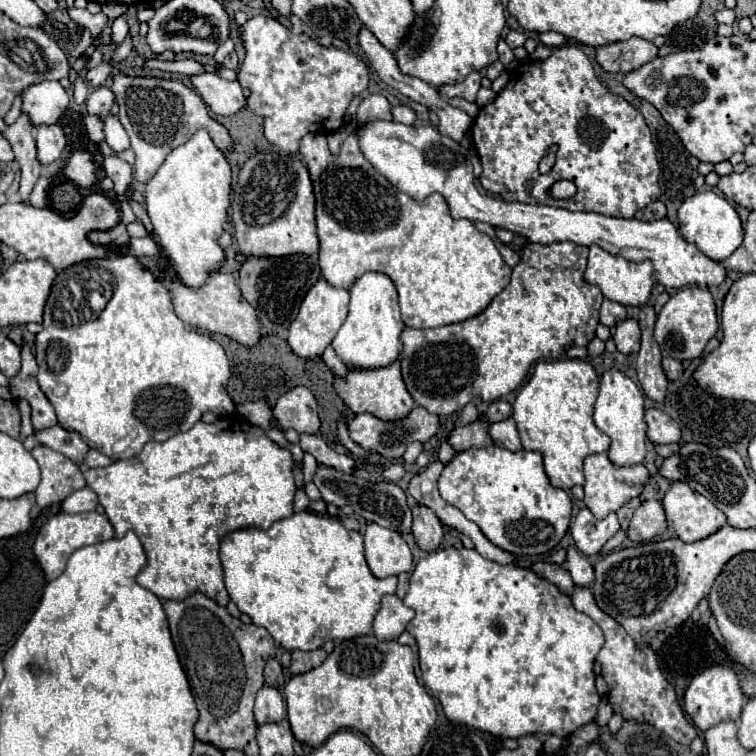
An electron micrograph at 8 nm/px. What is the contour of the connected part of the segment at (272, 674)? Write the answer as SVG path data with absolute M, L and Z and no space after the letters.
M269 658L267 664L265 664L265 684L267 686L275 686L275 688L283 688L283 670L281 670L281 664L279 660L275 658Z

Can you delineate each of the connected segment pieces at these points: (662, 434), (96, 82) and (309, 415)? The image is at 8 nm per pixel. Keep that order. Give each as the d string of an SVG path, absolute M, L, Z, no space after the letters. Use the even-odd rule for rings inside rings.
M649 408L645 410L645 422L647 422L647 438L653 444L671 444L681 440L681 430L679 424L669 418L663 410L659 408Z
M101 62L97 68L87 70L87 72L85 72L85 78L87 78L87 84L89 84L91 88L99 88L99 86L103 86L103 84L107 82L109 74L111 74L111 64Z
M297 386L283 394L273 406L273 418L279 422L279 428L283 432L289 428L297 430L299 434L319 432L317 402L305 386Z

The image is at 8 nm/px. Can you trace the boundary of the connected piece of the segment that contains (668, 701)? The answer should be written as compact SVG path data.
M535 564L533 570L537 574L541 574L543 578L547 578L549 582L557 584L563 592L567 592L571 596L573 606L587 614L589 618L593 618L599 628L605 634L605 644L601 648L601 652L597 654L597 660L603 664L603 678L609 686L609 704L613 706L615 712L621 712L623 718L631 718L631 720L643 720L643 722L651 722L653 726L657 726L657 730L661 730L665 736L673 738L679 744L691 744L693 738L697 736L697 730L693 724L687 722L677 696L675 696L675 686L669 684L665 680L665 676L661 674L657 656L653 652L653 648L649 644L639 646L625 630L621 624L617 624L613 618L609 618L603 610L597 608L597 604L593 602L593 594L589 588L577 588L573 586L569 574L557 566L557 564Z

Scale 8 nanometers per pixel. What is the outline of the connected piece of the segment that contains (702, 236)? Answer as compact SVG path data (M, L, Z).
M711 190L699 192L681 204L681 208L679 208L679 230L687 242L695 244L701 252L705 252L709 258L713 258L717 262L729 258L743 242L741 218L735 212L733 204L729 204L723 196L719 196Z

